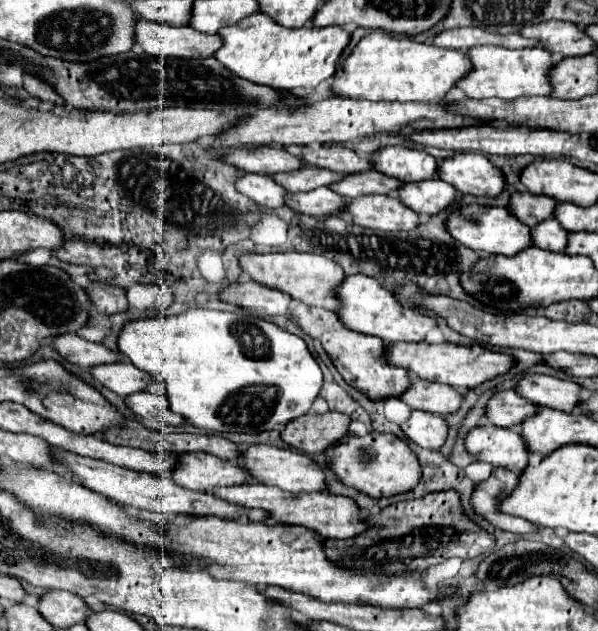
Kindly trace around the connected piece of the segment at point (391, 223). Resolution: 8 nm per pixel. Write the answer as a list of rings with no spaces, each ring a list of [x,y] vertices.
[[[370,194],[346,200],[344,208],[338,214],[348,216],[362,228],[384,232],[410,230],[418,226],[418,214],[406,208],[396,196],[388,194]]]

